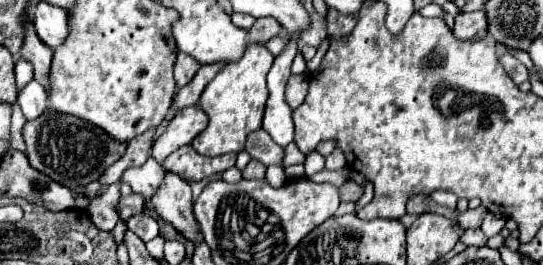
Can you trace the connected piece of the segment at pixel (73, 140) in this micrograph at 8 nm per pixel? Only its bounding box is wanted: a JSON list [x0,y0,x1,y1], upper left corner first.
[22,106,126,190]

